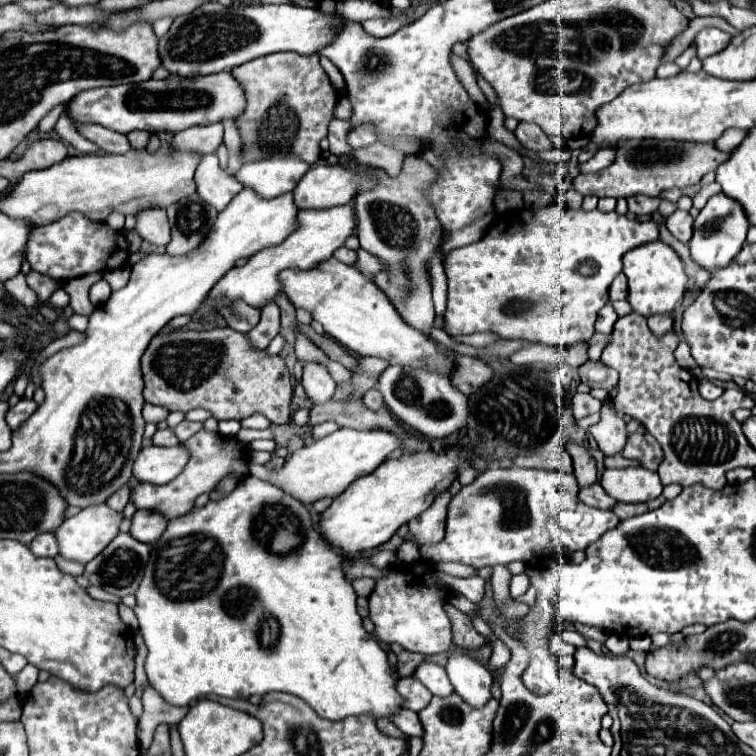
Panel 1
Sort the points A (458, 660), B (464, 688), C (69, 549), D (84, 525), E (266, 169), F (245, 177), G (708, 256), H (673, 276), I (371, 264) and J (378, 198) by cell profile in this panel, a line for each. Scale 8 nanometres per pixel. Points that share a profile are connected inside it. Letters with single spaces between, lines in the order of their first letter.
A B
C D
E F
G
H
I
J

